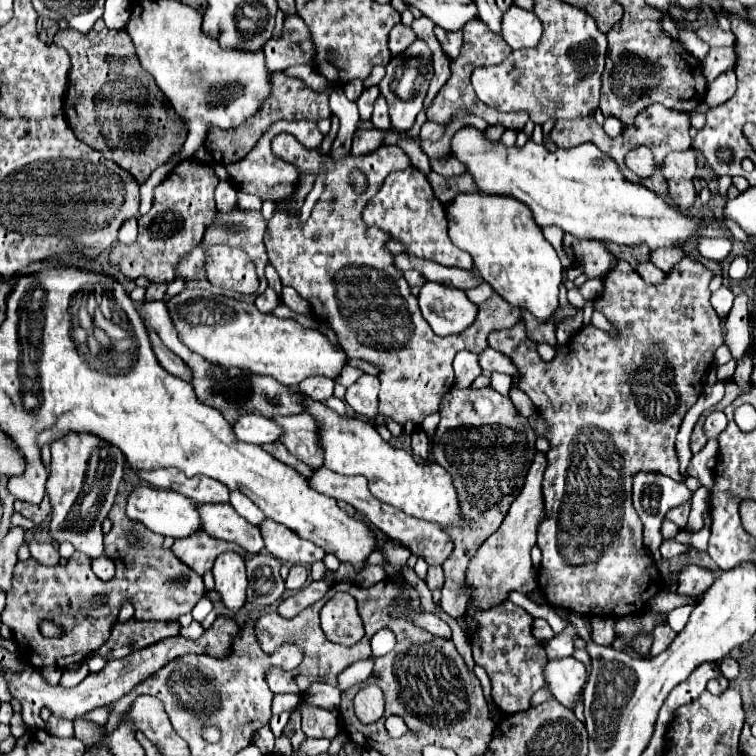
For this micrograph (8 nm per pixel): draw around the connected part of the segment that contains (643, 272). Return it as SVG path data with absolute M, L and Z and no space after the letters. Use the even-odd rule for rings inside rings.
M643 261L643 263L637 263L635 265L635 271L647 281L647 283L661 283L663 281L663 271L659 271L651 261Z

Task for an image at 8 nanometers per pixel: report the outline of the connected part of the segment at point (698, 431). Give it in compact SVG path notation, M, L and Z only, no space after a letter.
M707 411L699 417L699 421L697 421L695 429L693 429L693 435L691 435L691 449L693 449L693 453L699 453L699 451L707 445L707 437L705 437L705 433L703 433L703 421L705 421L705 415L707 415Z

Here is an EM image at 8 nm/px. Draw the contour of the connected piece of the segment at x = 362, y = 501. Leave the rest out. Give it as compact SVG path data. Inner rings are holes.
M319 467L319 469L315 469L315 475L309 479L309 483L319 493L329 495L333 499L341 499L341 501L353 505L361 515L365 515L369 519L369 523L373 523L387 537L391 537L391 539L399 541L401 545L409 547L409 551L415 557L423 557L427 561L427 565L443 565L443 561L453 551L453 541L445 533L445 529L441 525L429 523L429 521L423 521L423 519L417 519L417 517L411 517L411 515L405 515L397 507L391 507L389 503L383 503L383 501L375 499L367 489L367 479L363 479L363 477L343 477L343 475L335 475L327 467Z

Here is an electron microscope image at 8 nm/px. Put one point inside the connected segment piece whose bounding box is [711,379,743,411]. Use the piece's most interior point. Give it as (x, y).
(732, 391)

